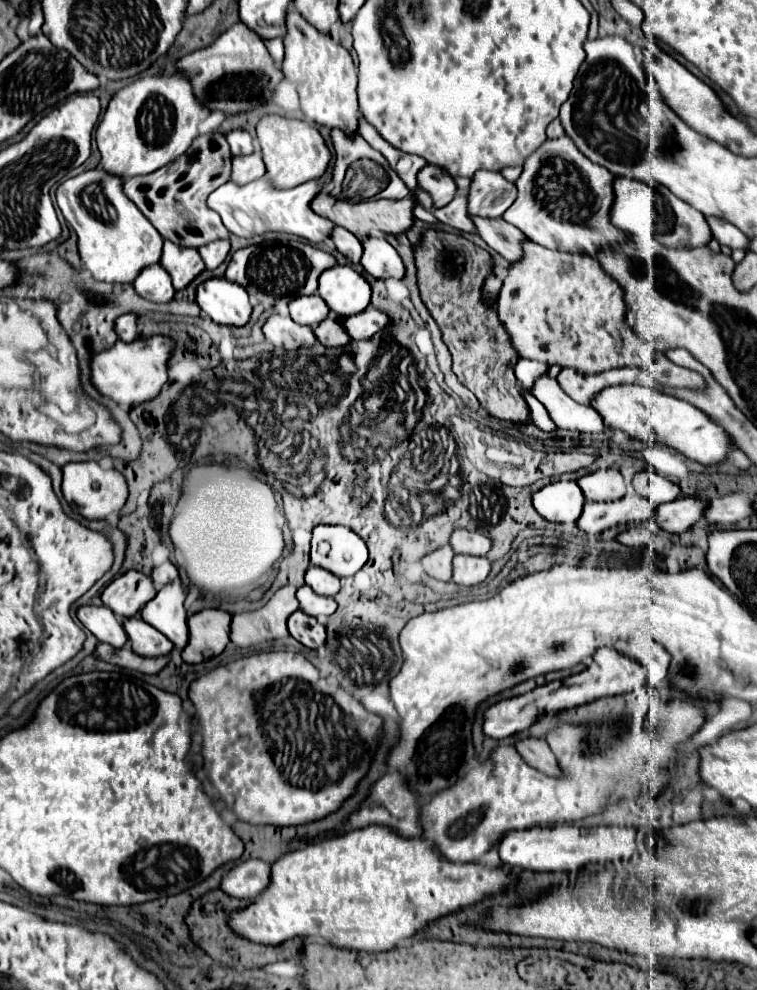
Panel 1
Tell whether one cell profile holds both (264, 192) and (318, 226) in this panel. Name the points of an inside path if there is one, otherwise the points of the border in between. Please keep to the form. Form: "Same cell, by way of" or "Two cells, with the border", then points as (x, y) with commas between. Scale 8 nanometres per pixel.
Same cell, by way of (300, 226)

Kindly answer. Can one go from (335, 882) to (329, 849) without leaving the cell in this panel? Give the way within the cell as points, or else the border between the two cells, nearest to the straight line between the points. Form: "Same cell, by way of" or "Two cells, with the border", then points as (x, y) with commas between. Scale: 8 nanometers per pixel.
Same cell, by way of (331, 866)

